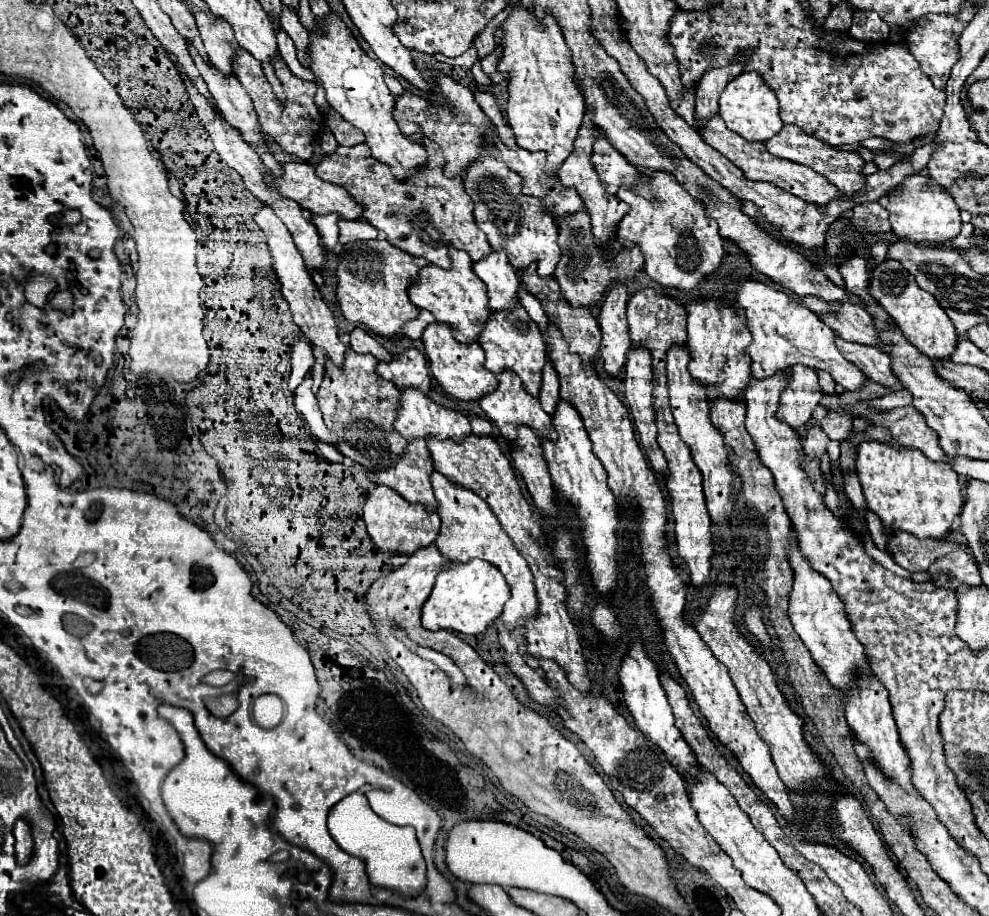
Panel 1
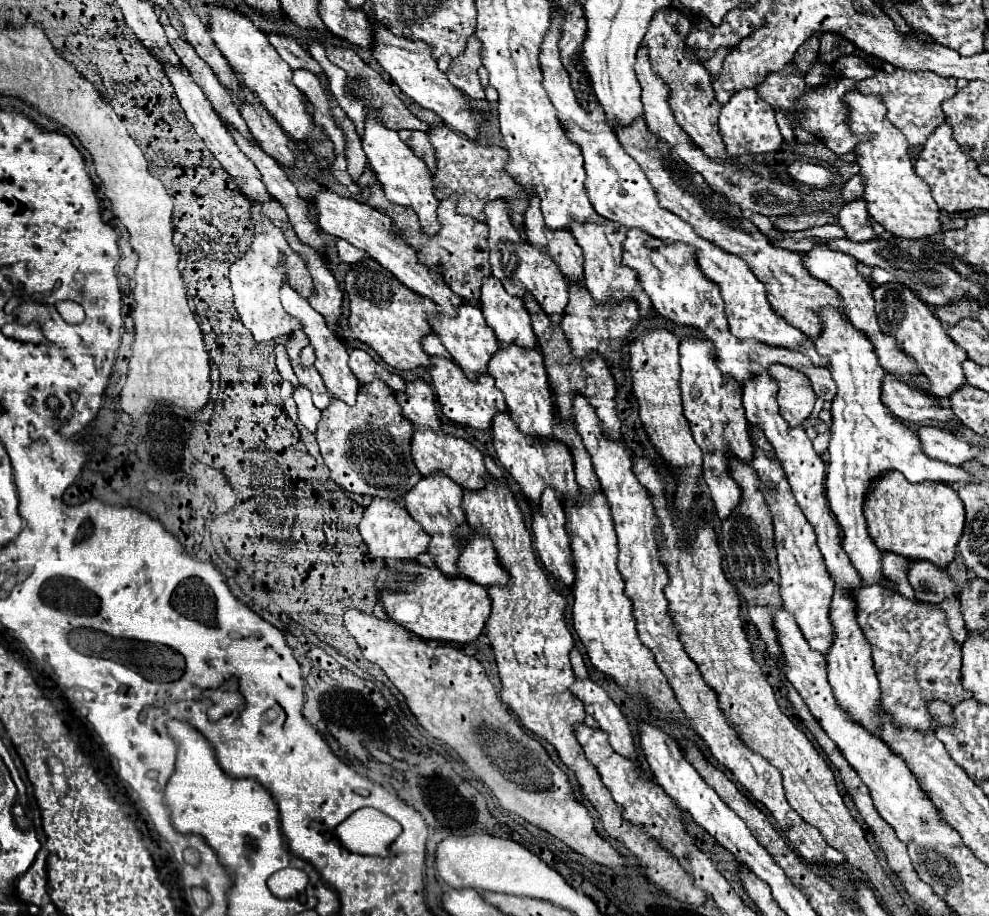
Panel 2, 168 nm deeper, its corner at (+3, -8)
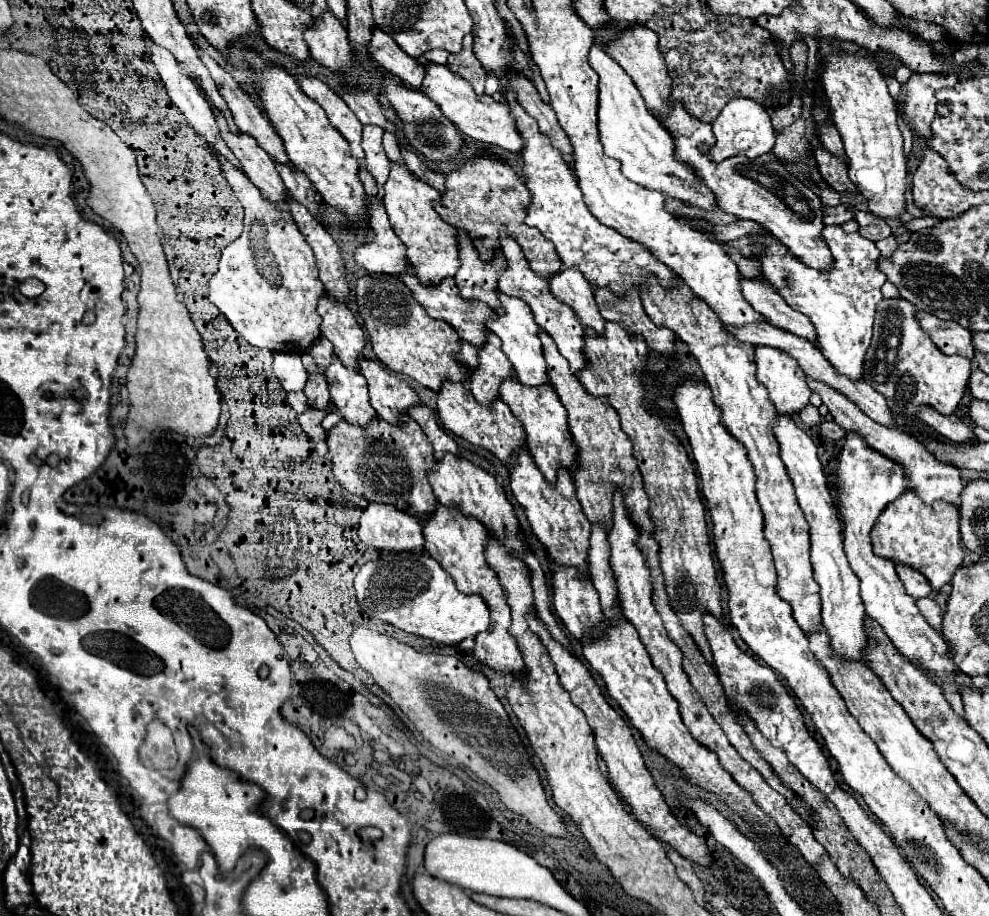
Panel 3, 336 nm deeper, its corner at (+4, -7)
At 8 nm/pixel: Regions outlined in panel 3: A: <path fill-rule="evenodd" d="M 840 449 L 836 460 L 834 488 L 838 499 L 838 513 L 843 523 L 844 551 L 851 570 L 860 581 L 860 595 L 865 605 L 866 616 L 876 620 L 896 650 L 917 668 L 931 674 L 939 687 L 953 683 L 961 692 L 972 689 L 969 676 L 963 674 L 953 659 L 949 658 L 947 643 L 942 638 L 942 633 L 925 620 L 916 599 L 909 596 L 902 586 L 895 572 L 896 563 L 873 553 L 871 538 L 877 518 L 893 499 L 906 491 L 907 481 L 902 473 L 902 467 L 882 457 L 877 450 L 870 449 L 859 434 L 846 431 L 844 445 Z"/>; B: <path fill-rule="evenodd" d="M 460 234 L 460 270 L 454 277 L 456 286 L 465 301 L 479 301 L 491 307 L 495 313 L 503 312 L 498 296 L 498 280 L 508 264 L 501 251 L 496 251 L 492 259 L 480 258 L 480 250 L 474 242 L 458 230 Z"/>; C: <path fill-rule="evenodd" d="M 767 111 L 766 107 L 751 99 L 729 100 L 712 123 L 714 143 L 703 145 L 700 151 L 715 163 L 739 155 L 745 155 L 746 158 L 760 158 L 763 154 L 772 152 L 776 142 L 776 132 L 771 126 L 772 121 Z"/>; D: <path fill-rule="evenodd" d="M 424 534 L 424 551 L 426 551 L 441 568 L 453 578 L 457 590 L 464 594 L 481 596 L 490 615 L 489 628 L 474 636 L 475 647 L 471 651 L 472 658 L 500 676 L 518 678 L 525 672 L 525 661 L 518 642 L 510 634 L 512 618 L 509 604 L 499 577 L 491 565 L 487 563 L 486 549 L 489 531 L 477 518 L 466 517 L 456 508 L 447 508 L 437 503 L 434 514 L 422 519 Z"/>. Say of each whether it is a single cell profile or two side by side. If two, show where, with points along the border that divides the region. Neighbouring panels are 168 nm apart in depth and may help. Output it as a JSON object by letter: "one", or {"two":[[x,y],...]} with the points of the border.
{"A":"one","B":"one","C":"one","D":"one"}

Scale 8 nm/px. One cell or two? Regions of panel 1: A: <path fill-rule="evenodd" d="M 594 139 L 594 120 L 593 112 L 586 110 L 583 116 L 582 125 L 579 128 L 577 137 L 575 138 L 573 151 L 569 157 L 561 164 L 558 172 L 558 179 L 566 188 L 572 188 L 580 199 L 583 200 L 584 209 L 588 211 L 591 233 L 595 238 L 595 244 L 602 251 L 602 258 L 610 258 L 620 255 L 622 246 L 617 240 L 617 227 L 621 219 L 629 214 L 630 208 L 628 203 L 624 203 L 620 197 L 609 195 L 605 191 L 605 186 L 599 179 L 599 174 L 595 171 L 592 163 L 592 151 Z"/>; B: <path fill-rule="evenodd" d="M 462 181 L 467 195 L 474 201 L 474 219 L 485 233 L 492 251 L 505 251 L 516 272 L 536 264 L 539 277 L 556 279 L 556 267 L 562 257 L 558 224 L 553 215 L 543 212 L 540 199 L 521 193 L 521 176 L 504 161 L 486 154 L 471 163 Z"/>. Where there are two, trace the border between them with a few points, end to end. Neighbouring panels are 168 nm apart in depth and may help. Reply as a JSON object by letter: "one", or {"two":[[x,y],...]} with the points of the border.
{"A":"one","B":"one"}

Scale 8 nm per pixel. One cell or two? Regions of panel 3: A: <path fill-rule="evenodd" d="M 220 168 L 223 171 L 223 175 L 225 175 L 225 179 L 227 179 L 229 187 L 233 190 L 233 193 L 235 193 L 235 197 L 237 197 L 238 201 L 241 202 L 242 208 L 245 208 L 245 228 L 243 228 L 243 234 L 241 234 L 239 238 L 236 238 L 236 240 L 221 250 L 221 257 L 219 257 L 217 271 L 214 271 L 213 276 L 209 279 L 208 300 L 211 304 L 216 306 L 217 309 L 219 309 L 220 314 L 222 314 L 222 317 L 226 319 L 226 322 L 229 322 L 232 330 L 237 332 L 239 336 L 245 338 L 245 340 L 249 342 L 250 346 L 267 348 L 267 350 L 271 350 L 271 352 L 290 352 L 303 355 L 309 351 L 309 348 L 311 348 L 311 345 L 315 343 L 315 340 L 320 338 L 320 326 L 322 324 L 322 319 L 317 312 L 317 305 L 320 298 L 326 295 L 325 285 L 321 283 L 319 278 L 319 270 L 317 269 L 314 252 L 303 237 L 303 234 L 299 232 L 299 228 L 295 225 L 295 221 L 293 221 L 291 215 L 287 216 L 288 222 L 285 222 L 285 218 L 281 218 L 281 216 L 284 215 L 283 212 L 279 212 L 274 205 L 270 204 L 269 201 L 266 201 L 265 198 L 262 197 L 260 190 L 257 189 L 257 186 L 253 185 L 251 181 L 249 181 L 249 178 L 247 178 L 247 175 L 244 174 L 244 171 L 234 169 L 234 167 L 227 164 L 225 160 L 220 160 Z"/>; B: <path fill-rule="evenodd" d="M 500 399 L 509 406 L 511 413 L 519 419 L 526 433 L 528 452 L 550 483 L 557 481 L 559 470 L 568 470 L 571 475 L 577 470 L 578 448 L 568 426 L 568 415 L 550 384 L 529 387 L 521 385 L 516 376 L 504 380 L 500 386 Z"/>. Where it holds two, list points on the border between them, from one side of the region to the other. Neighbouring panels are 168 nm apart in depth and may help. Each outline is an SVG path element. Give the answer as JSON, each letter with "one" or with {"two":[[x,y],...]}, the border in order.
{"A":"one","B":"one"}

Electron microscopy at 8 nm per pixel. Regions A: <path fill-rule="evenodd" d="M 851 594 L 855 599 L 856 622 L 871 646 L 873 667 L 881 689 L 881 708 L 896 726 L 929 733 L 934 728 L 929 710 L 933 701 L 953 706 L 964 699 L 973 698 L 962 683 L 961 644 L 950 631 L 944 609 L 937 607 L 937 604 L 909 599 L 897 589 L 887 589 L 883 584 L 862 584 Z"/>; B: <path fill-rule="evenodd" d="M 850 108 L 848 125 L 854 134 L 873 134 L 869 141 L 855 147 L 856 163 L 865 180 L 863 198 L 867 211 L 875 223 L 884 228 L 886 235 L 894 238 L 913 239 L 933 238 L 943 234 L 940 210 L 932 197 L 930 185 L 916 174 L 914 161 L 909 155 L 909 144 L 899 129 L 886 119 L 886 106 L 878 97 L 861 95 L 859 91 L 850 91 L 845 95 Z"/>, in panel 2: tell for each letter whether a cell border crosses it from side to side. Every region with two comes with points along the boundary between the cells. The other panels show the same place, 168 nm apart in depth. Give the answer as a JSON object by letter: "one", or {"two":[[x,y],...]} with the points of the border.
{"A":"one","B":"one"}

